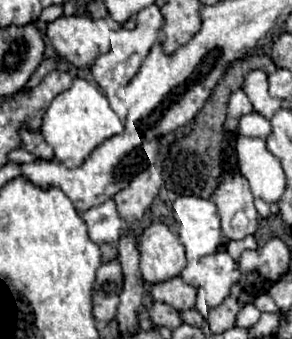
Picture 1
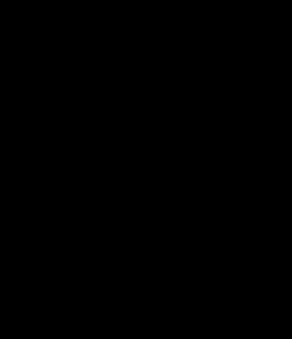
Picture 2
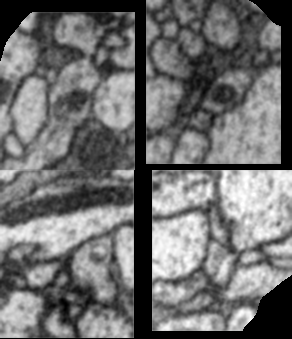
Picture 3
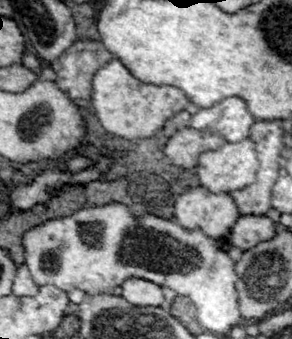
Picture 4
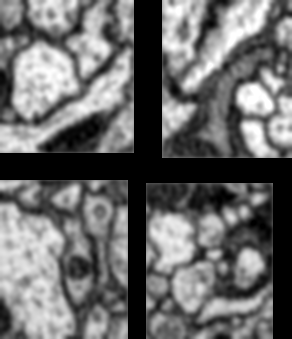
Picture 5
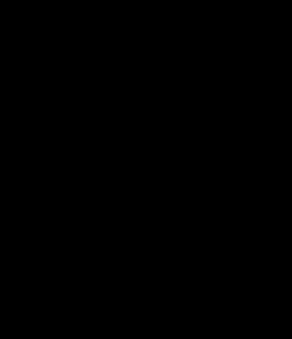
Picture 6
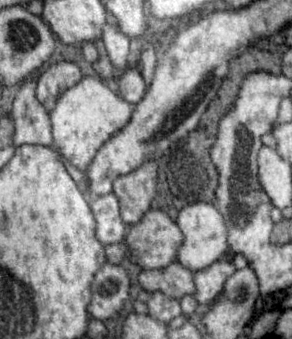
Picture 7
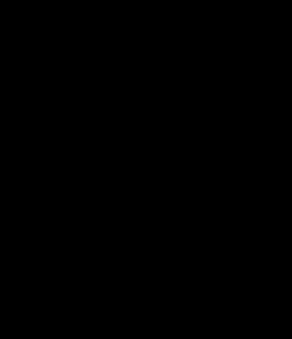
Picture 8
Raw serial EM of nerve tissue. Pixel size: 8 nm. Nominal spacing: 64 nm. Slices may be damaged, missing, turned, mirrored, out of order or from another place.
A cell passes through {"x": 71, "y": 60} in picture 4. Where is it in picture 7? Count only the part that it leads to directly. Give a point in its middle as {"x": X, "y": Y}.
{"x": 61, "y": 77}

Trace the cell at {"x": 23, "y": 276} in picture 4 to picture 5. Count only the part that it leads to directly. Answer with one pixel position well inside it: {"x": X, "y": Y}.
{"x": 288, "y": 37}

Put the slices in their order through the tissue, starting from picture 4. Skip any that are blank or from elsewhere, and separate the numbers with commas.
4, 7, 3, 1, 5

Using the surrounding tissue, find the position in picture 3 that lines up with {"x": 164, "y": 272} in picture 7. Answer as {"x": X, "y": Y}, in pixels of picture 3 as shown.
{"x": 174, "y": 76}

